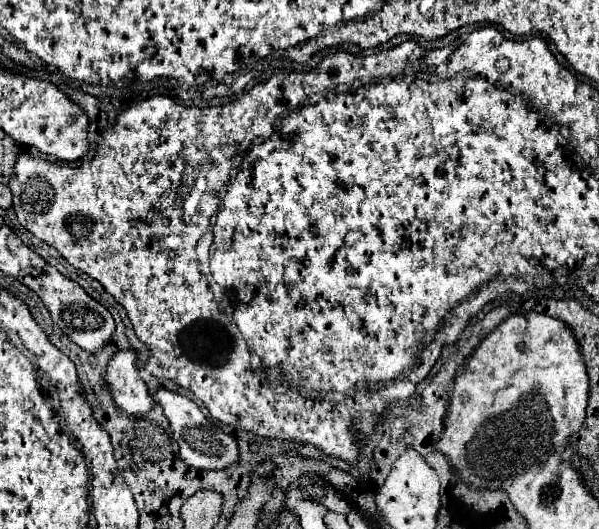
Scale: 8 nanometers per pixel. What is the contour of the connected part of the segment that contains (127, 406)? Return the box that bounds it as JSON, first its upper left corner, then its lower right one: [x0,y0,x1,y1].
[106,351,154,415]

